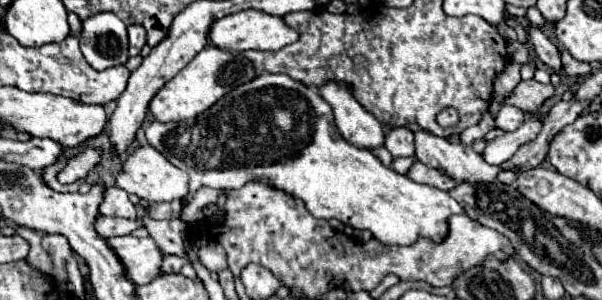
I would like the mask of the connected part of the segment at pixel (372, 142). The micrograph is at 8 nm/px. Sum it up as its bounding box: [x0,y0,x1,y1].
[319,81,383,151]

